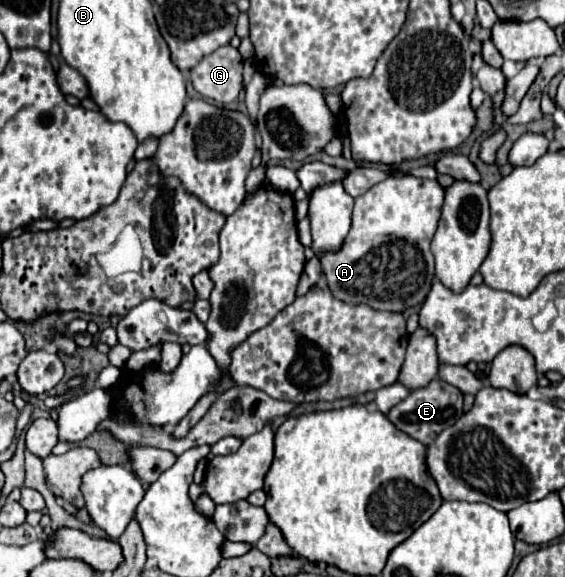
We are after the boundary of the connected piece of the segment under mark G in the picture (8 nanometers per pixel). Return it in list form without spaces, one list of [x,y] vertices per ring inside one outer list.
[[[224,45],[190,69],[190,81],[202,97],[232,103],[242,91],[242,55],[232,45]]]

